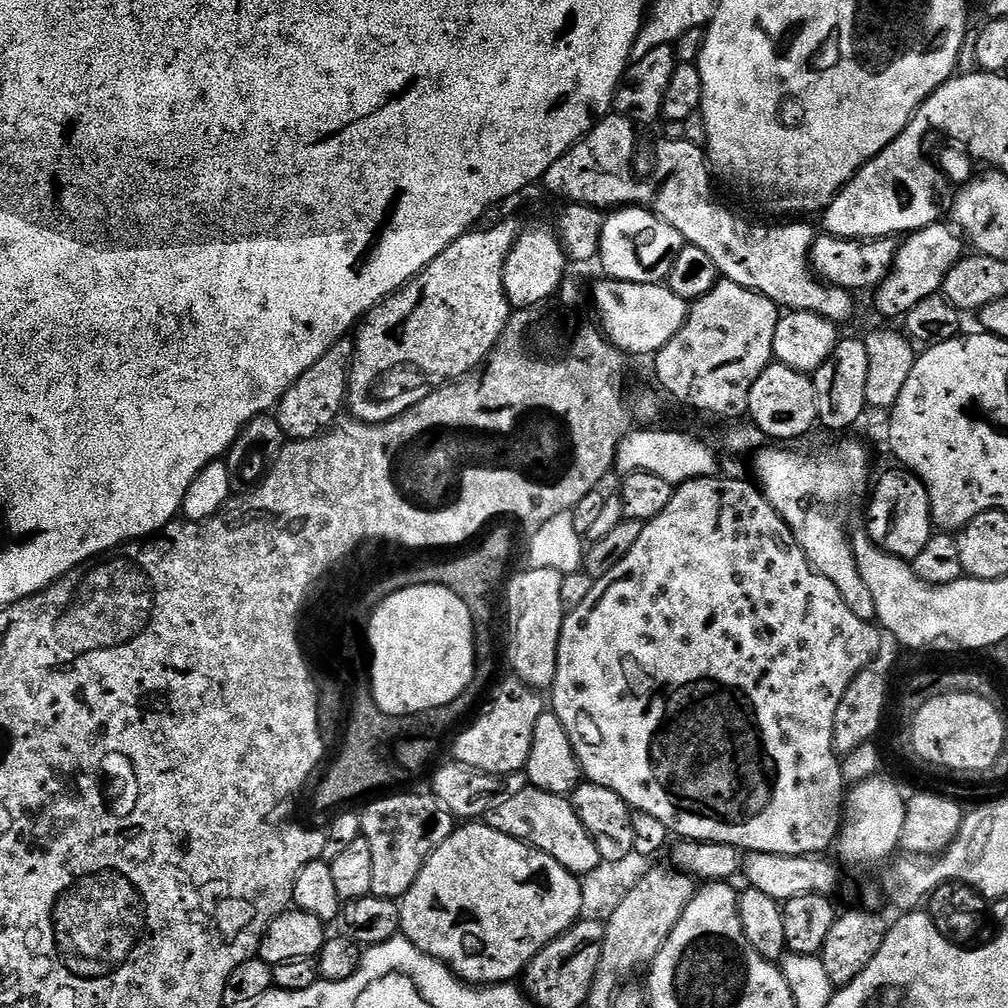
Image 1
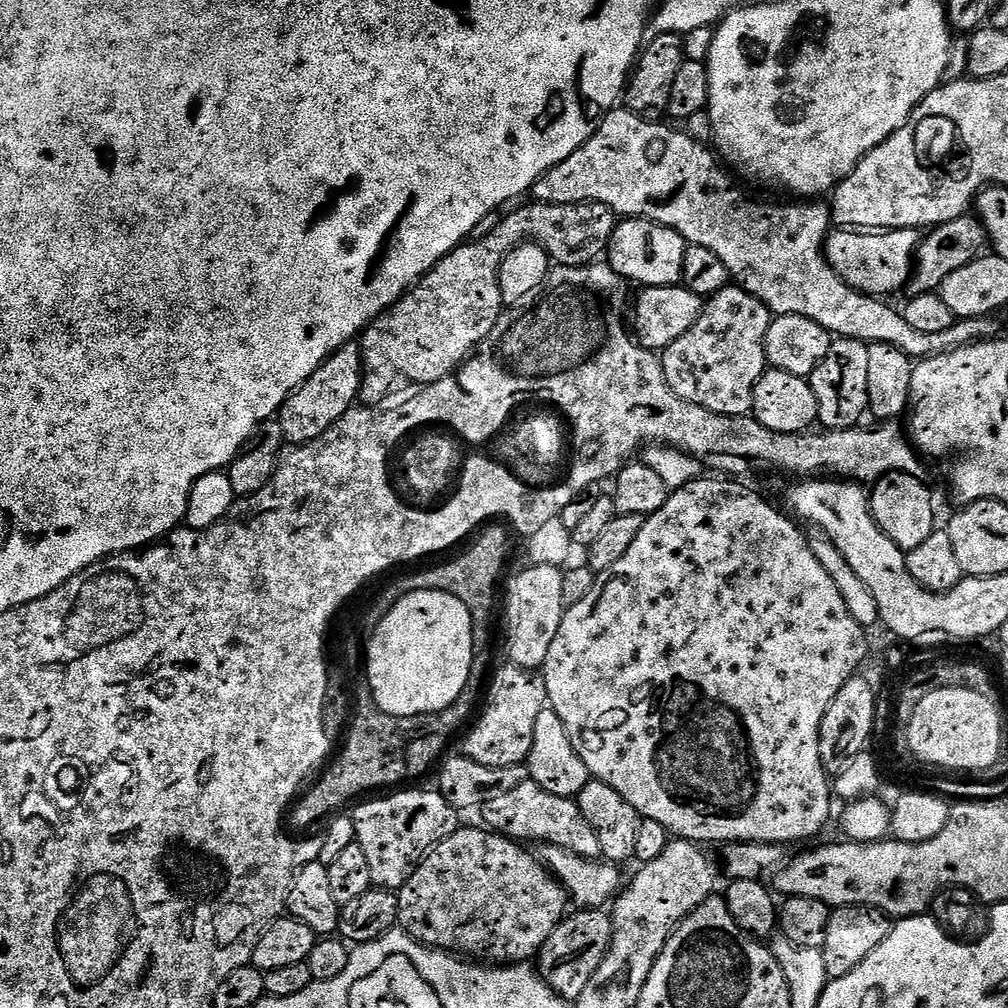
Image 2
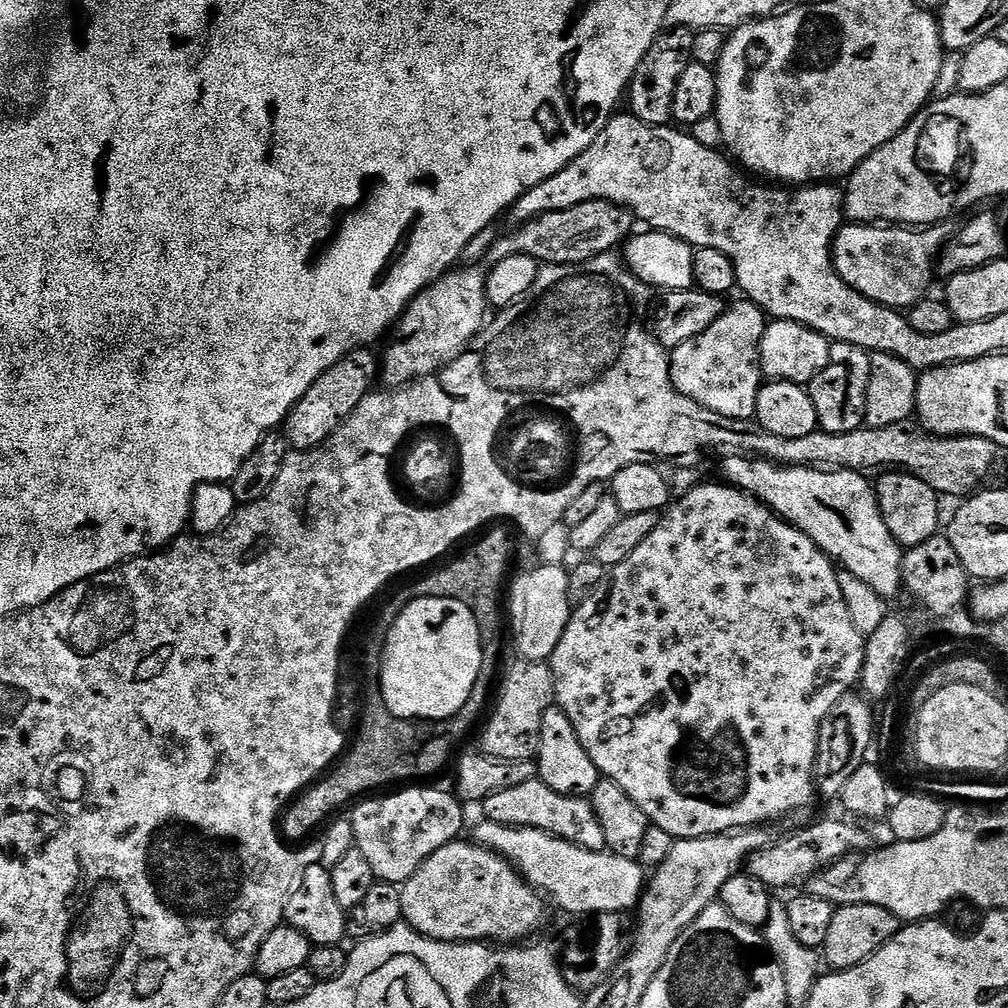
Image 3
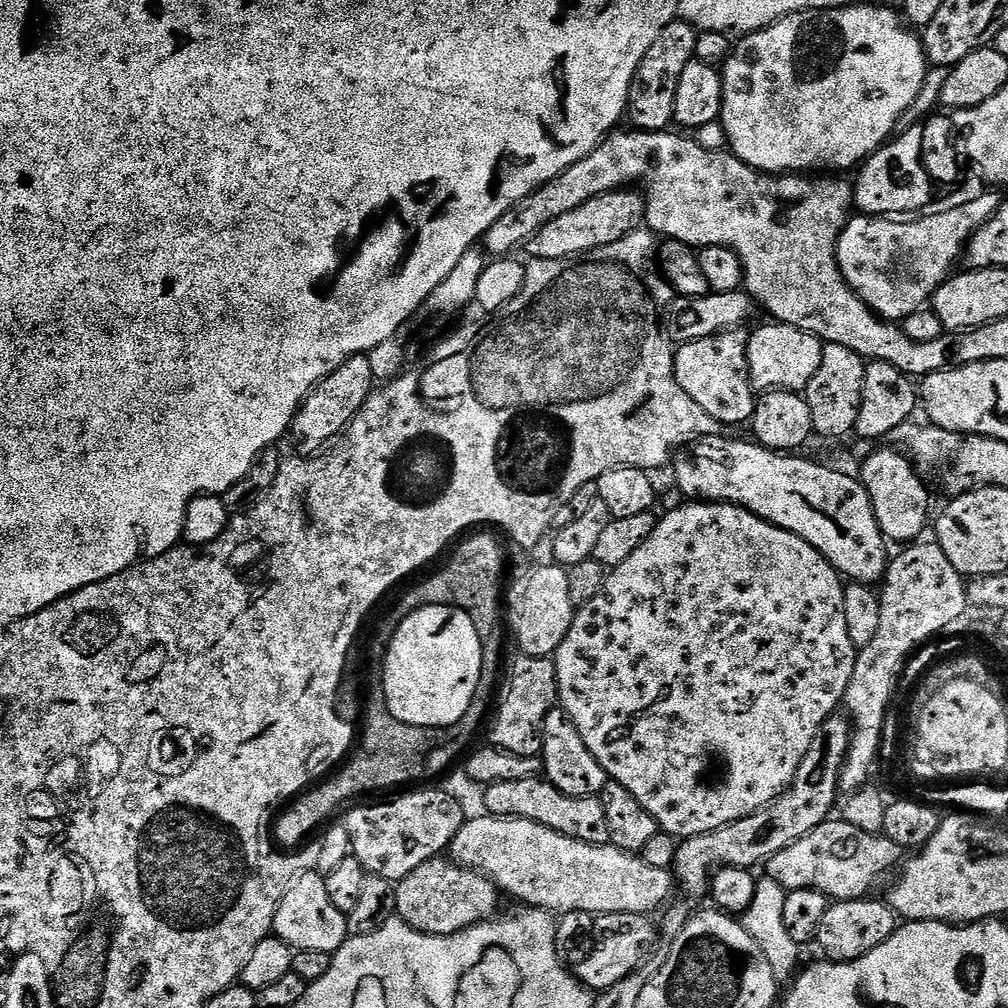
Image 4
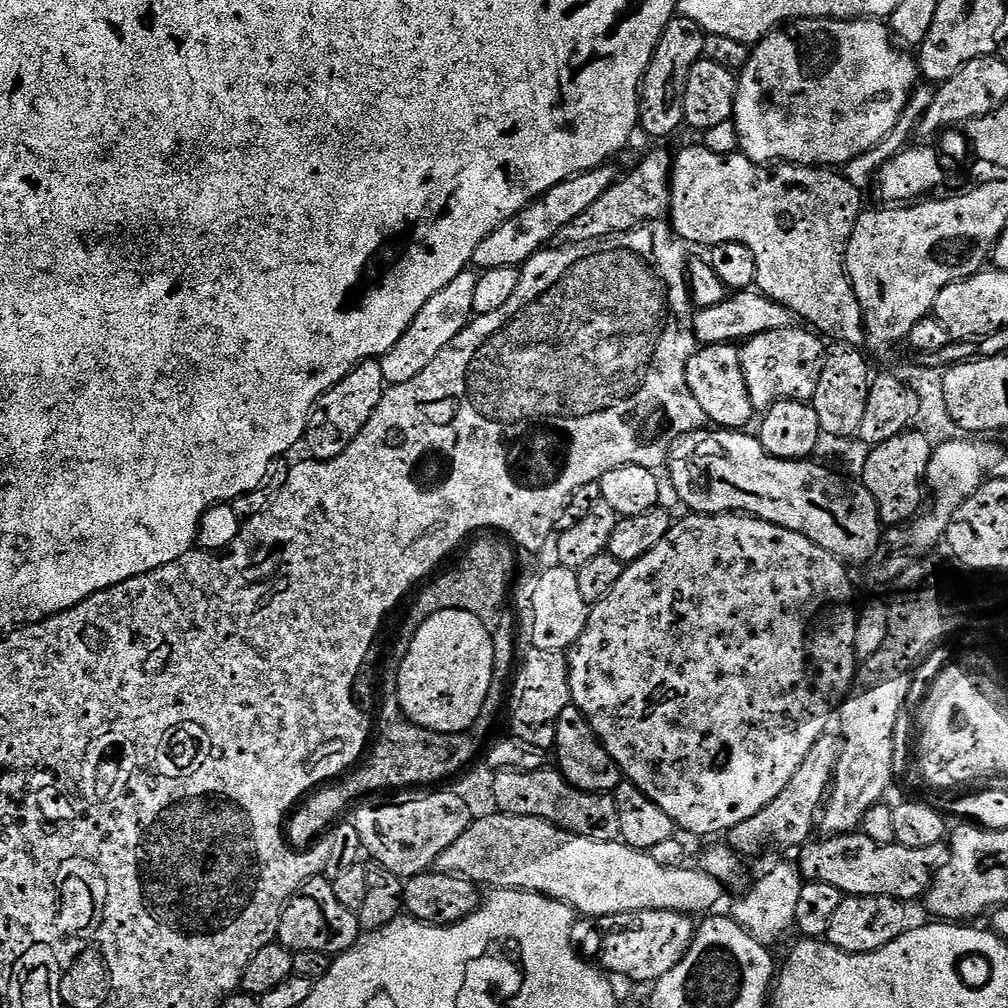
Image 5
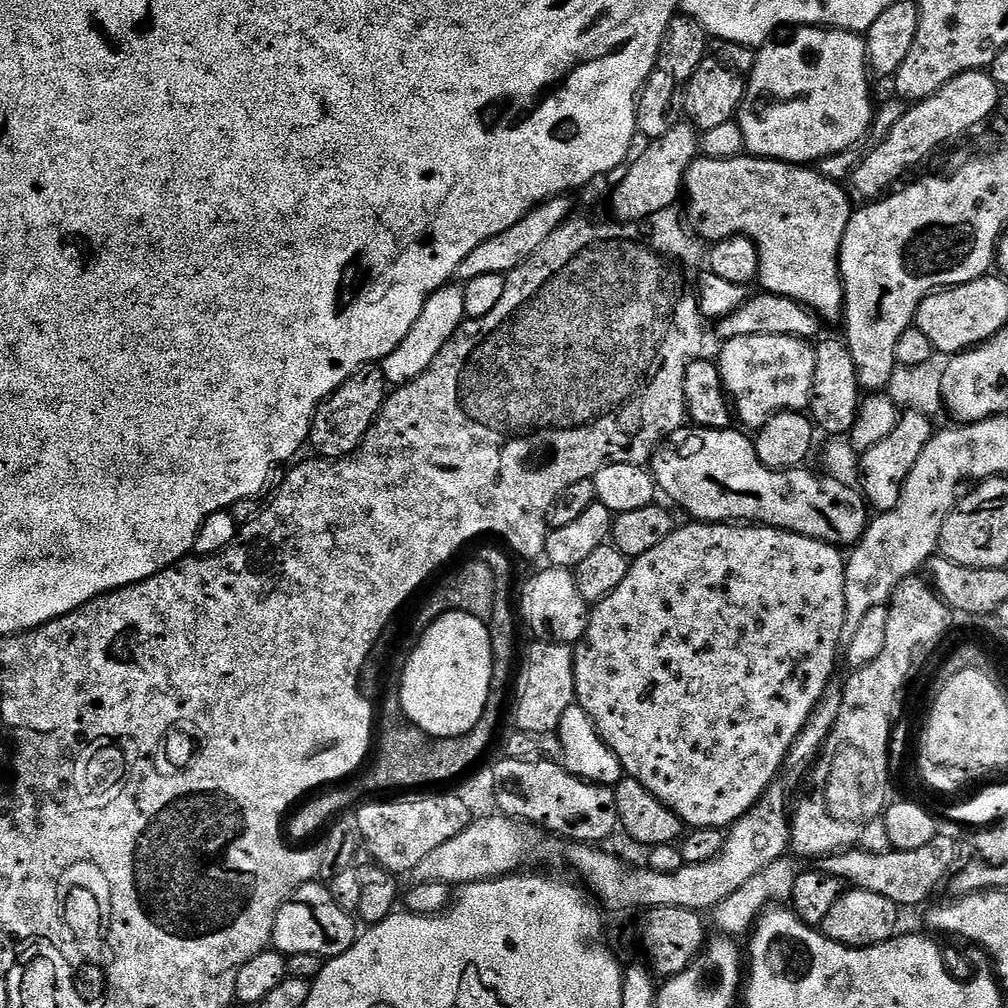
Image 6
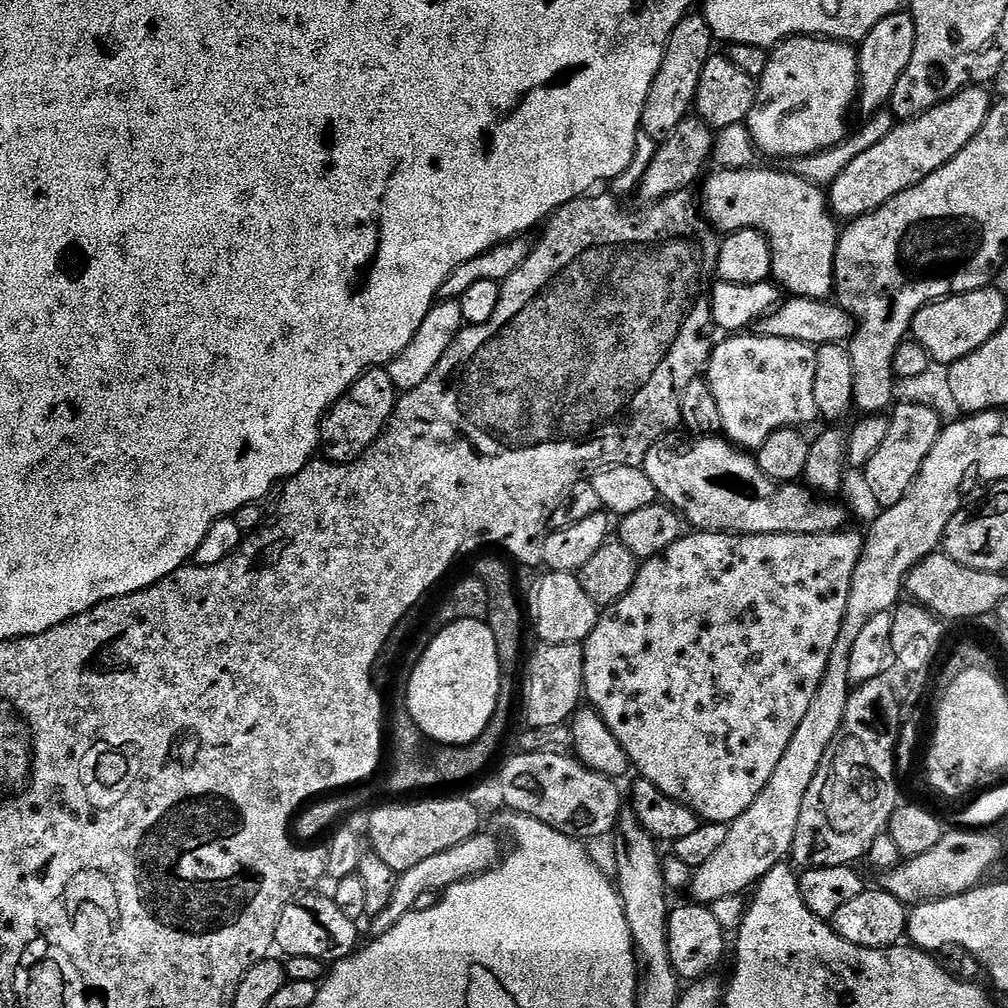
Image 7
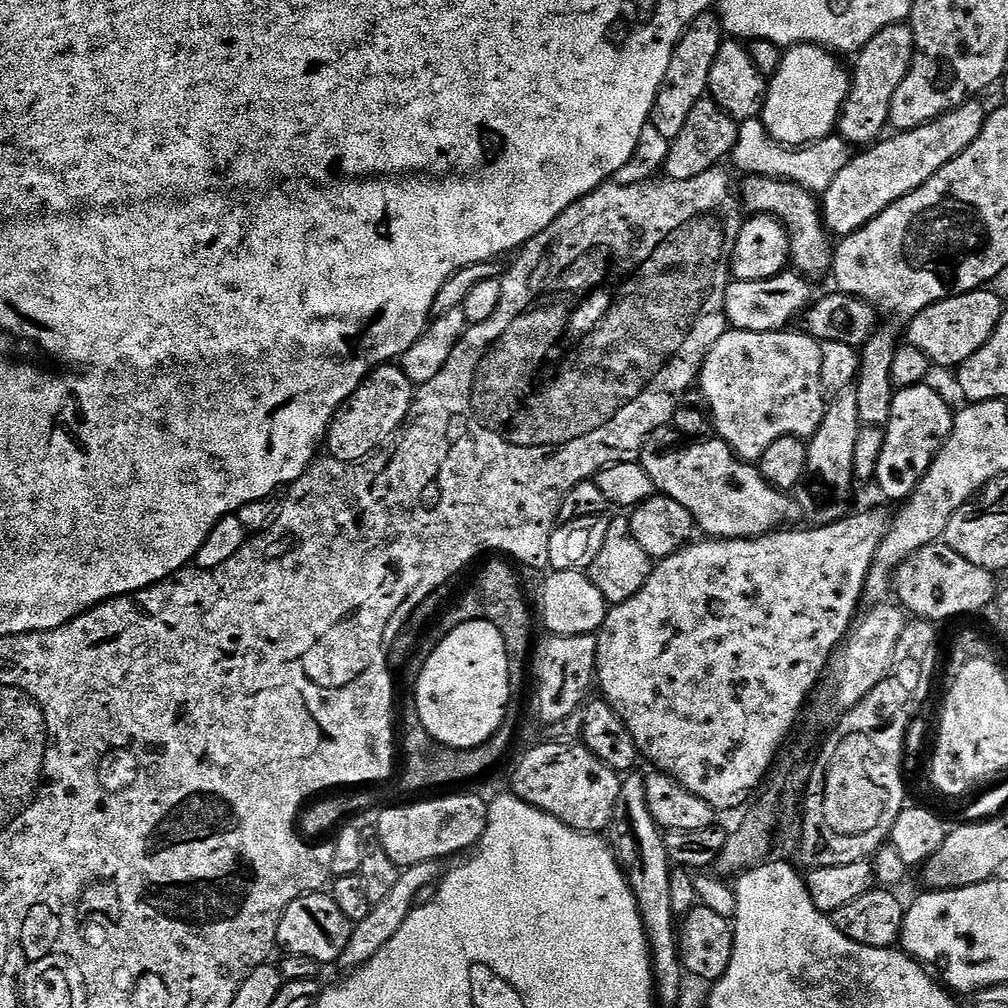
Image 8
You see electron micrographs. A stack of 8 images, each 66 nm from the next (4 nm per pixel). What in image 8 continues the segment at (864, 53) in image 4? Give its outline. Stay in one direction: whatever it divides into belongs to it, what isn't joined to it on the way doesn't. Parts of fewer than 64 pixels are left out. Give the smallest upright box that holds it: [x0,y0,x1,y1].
[759,44,850,148]

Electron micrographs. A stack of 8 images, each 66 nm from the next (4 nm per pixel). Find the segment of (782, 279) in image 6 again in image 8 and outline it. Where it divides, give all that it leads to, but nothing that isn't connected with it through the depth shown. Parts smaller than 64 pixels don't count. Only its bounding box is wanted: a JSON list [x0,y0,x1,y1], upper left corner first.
[742,175,834,278]

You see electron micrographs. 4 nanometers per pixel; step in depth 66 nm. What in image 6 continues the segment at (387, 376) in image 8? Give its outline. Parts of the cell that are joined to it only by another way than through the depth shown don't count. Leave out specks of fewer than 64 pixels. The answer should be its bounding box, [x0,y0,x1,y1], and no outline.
[310,366,386,460]

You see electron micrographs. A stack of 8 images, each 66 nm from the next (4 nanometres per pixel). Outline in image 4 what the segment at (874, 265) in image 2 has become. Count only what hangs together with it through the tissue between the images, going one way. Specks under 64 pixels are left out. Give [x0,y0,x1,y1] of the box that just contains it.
[836,190,1001,322]

